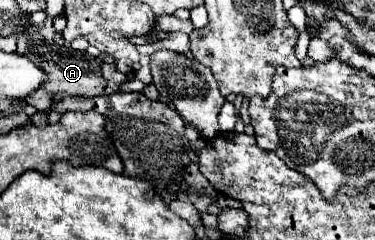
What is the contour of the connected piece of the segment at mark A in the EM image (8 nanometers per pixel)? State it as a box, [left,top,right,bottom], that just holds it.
[17,18,105,112]

